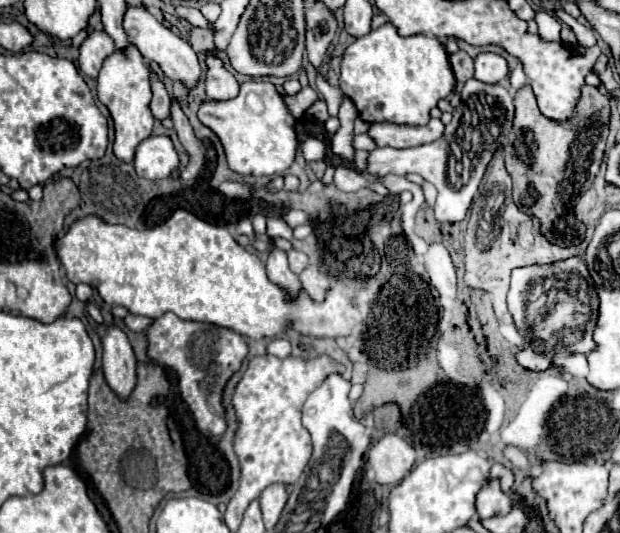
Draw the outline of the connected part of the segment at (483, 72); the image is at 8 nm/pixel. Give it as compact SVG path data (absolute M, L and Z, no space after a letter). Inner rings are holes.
M480 53L474 59L474 67L476 67L474 79L482 83L498 83L508 75L506 59L496 53Z

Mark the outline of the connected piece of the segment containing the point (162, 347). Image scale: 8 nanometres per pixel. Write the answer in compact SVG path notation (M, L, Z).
M166 313L152 321L144 333L148 339L146 355L178 377L180 397L190 407L198 429L208 435L212 443L218 443L228 427L226 409L222 405L224 387L242 367L242 361L248 355L246 339L232 329L224 329L212 323L184 321L174 313Z

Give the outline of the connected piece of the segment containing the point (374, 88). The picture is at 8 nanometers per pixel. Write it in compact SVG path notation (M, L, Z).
M386 23L348 45L340 61L338 81L342 93L356 105L362 121L410 127L426 125L430 121L430 111L454 89L454 73L444 45L428 35L402 37L392 23Z

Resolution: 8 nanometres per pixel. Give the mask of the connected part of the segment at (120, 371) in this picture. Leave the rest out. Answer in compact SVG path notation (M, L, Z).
M98 327L98 335L102 339L102 373L110 389L126 401L136 385L136 357L134 351L118 327Z

